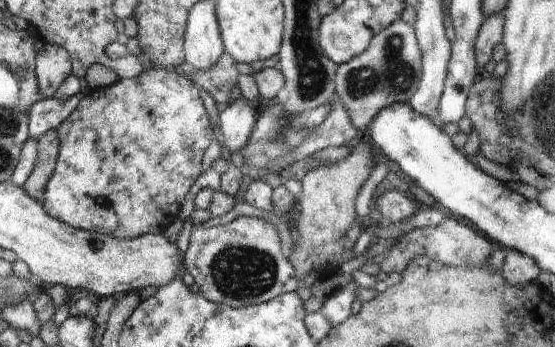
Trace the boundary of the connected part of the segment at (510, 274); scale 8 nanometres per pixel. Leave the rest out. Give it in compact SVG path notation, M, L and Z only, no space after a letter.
M505 248L505 261L501 269L507 284L519 286L525 282L533 282L539 276L539 266L525 254L517 250Z

